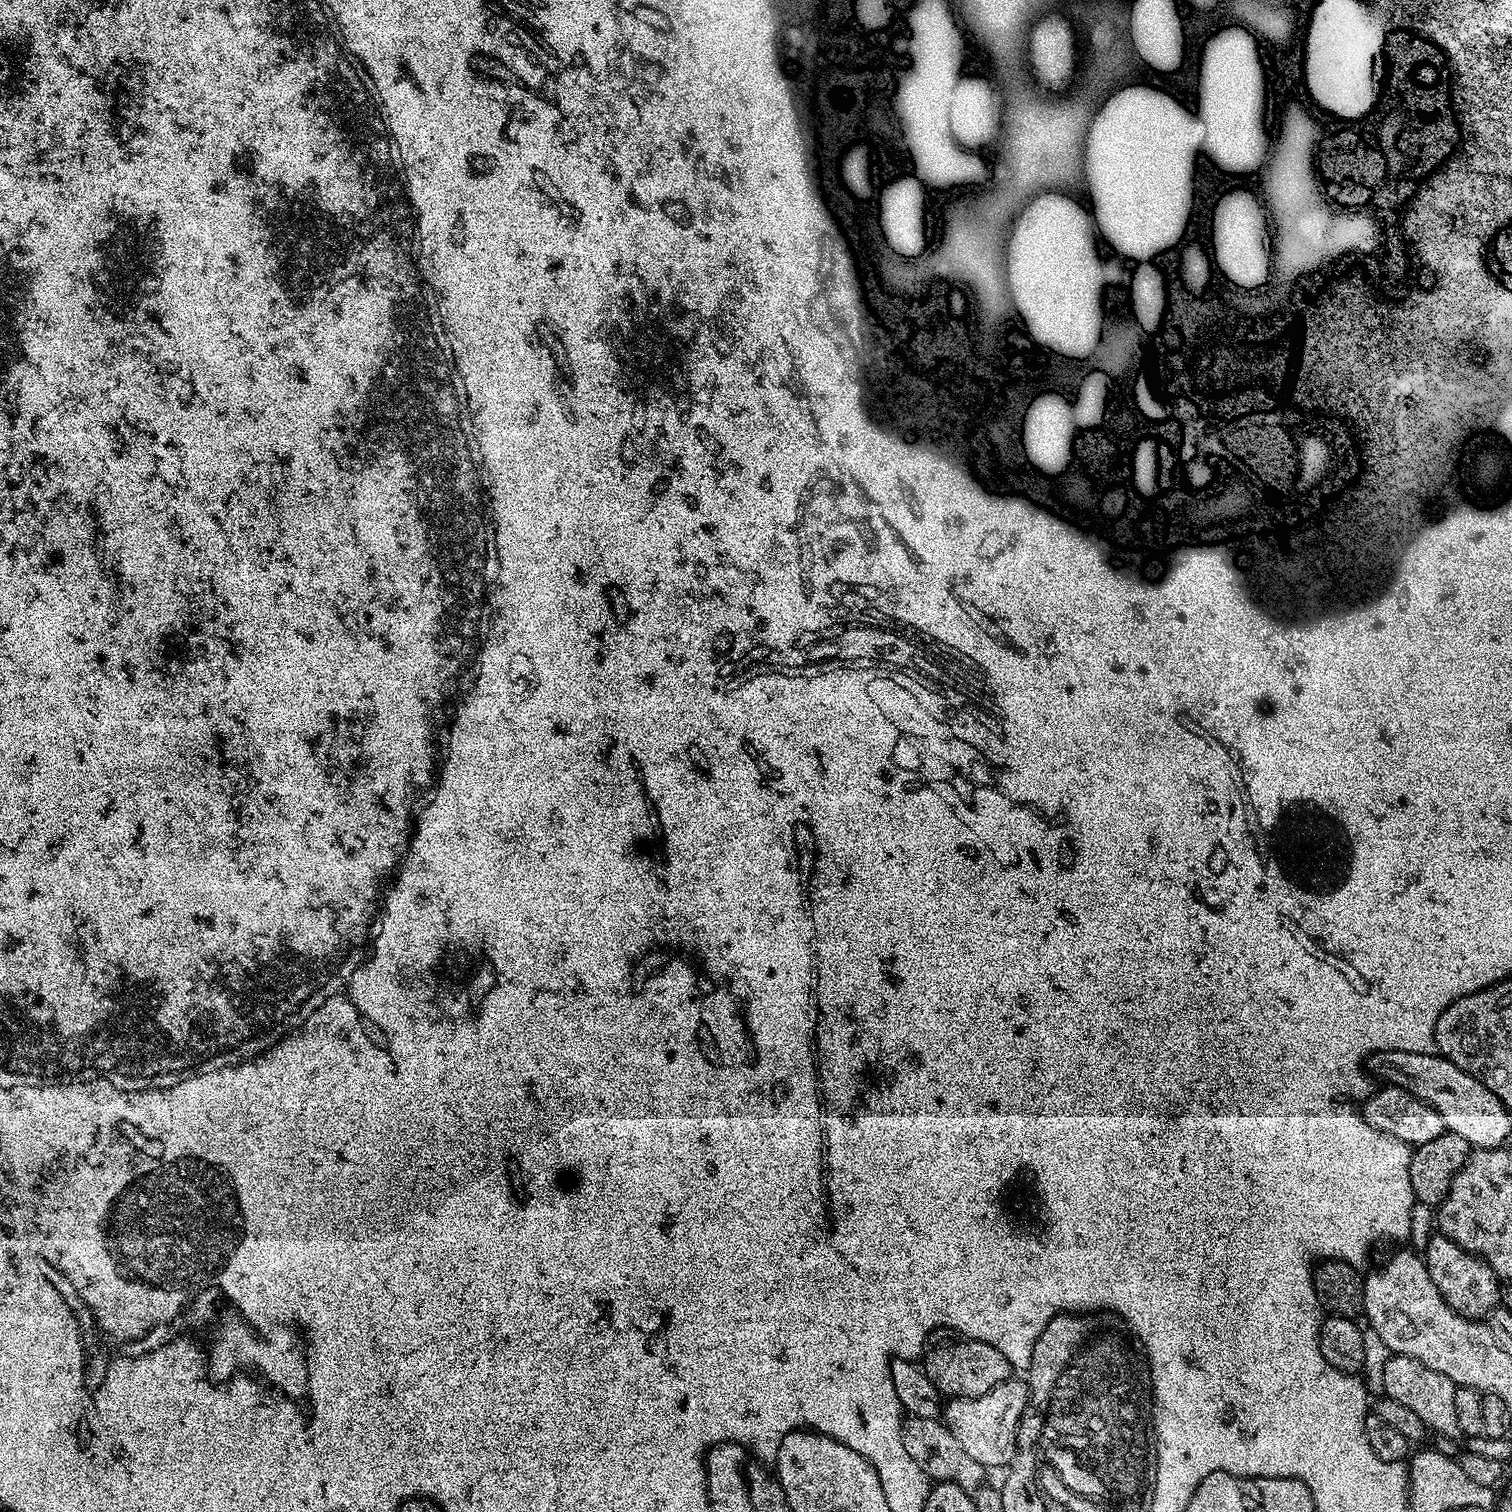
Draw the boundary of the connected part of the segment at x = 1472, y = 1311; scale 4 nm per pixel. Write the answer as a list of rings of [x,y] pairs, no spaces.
[[[1433,1234],[1428,1240],[1428,1245],[1422,1251],[1422,1259],[1426,1270],[1430,1274],[1430,1282],[1438,1286],[1438,1294],[1458,1314],[1468,1320],[1483,1321],[1489,1312],[1495,1310],[1500,1304],[1501,1281],[1495,1270],[1484,1260],[1471,1256],[1458,1242],[1450,1242],[1450,1238]]]

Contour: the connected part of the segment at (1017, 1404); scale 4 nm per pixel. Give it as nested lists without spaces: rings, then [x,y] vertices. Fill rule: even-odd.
[[[1013,1378],[994,1386],[978,1398],[952,1398],[947,1401],[942,1412],[942,1419],[947,1424],[950,1434],[958,1438],[962,1450],[981,1464],[985,1470],[1000,1468],[1004,1470],[1016,1457],[1020,1420],[1028,1408],[1028,1386],[1023,1379]]]

